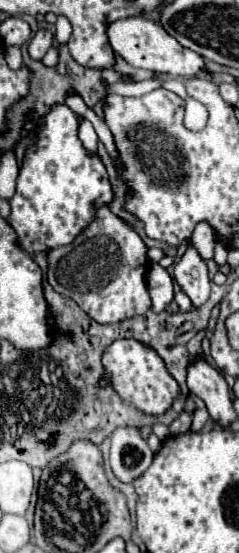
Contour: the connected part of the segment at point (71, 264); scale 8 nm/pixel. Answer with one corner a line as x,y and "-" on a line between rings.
109,207
97,209
93,223
73,241
73,245
57,247
49,251
47,257
49,257
49,271
47,271
49,285
57,293
71,297
91,319
99,323
117,323
133,315
141,315
151,307
151,297
145,285
145,273
149,269
147,245
139,237
139,233
127,221
119,219

